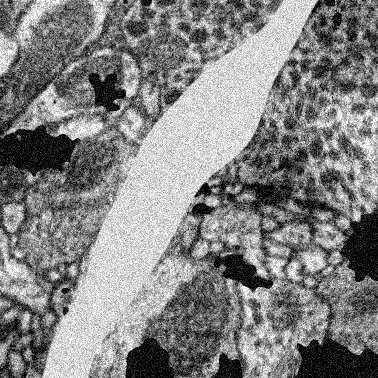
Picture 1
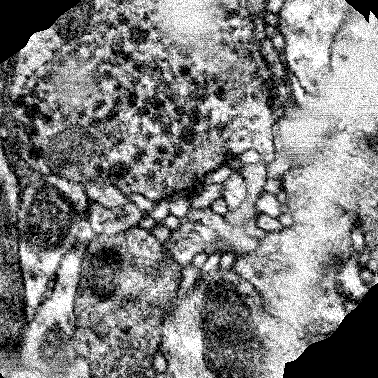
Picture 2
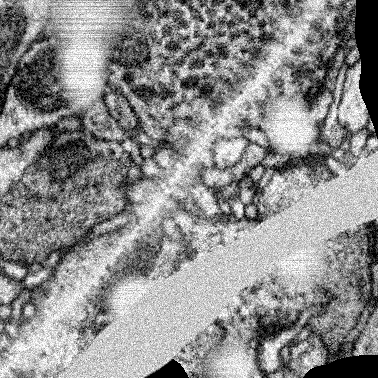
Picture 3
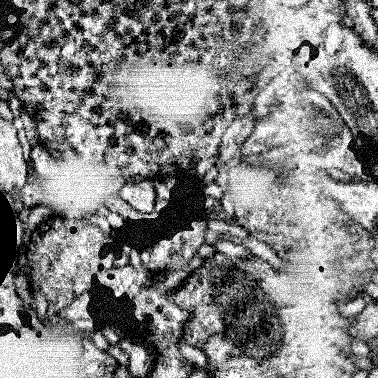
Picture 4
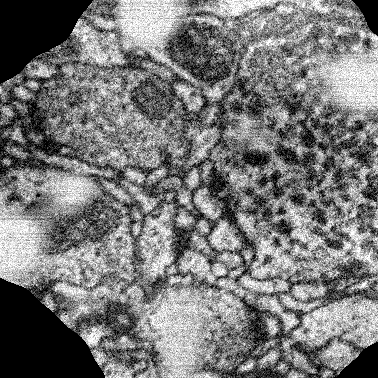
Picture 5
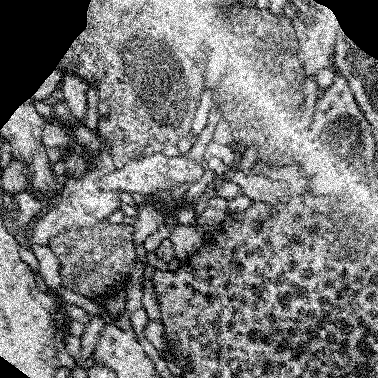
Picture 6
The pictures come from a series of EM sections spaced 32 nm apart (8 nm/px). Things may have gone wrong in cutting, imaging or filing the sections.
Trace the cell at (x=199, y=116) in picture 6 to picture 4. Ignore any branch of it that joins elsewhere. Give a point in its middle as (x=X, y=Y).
(x=226, y=248)

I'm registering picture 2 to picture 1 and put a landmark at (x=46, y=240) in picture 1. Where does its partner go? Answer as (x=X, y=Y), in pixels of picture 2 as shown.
(x=118, y=365)

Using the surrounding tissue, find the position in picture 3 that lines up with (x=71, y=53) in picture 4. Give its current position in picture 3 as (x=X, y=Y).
(x=282, y=25)

